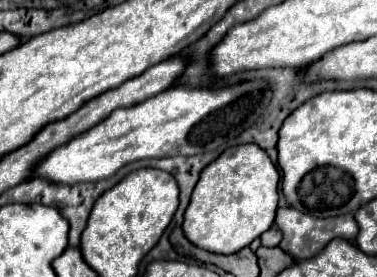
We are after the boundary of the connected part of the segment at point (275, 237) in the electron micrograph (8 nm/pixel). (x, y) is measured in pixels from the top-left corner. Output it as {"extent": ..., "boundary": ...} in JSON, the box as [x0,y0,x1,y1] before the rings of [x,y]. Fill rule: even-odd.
{"extent":[261,227,281,247],"boundary":[[[271,227],[269,231],[265,231],[261,235],[261,245],[263,247],[277,247],[279,241],[281,241],[281,231],[277,227]]]}

